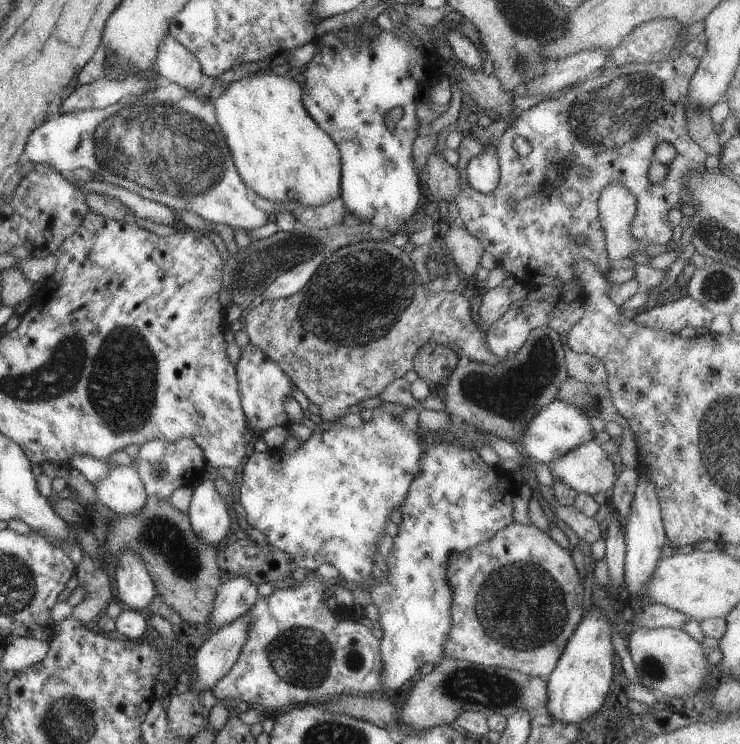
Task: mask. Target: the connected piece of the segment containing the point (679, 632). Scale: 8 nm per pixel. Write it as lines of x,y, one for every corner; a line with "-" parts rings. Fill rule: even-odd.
636,627
629,633
628,648
641,684
665,697
694,697
709,682
708,664
702,644
682,629

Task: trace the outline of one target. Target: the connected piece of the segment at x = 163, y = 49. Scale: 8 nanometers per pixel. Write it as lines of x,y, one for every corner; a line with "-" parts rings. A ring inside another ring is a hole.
169,34
158,44
154,64
164,83
174,82
189,92
204,80
199,61

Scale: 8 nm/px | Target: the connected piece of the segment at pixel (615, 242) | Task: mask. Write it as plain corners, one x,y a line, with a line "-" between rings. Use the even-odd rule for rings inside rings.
614,182
604,186
598,196
597,206
598,219
602,226
602,231
604,232
604,239
606,240
606,255
611,264
617,265
622,258
631,258
631,254
633,254
635,250
649,257
666,252
666,245
658,246
651,243
645,246
631,238
629,234
629,222
631,222
633,215
636,213
636,198
623,184

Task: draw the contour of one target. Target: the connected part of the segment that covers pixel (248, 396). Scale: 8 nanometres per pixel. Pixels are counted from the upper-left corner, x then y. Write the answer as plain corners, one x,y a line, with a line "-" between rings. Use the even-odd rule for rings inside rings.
249,342
240,347
240,355
234,369
241,408
254,439
272,426
285,427
290,423
283,409
283,401
291,396
291,386
294,384
290,376
283,372
274,360

